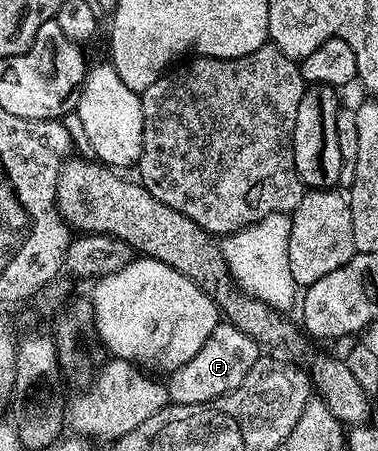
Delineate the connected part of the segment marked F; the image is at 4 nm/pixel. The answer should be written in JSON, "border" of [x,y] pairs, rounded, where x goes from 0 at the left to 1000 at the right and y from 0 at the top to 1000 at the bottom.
{"border":[[[590,712],[556,738],[550,754],[540,754],[540,772],[497,798],[471,820],[447,831],[450,847],[437,849],[450,891],[466,900],[487,896],[529,896],[561,891],[566,885],[611,874],[656,834],[656,825],[683,805],[688,769],[664,754],[632,723],[616,723],[611,714]]]}

